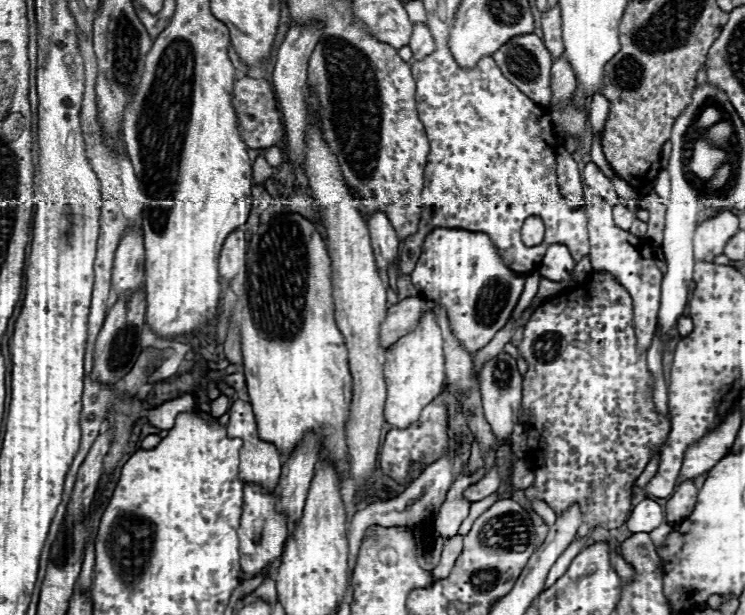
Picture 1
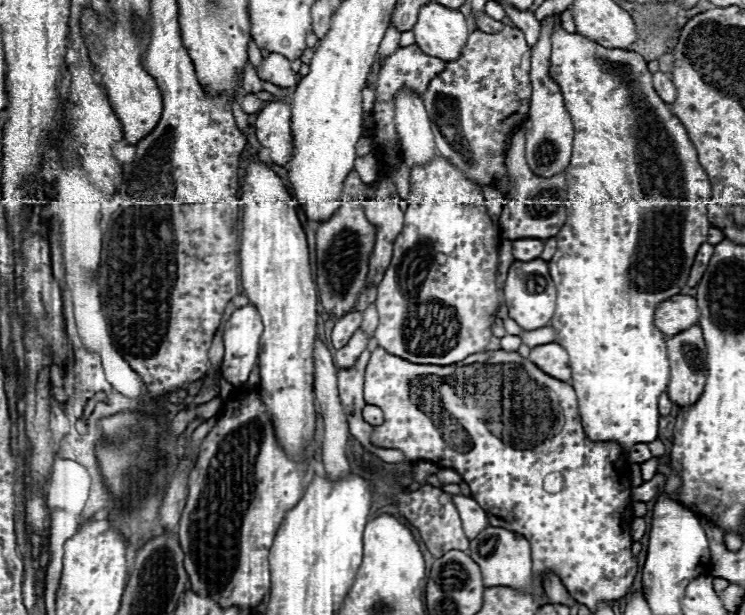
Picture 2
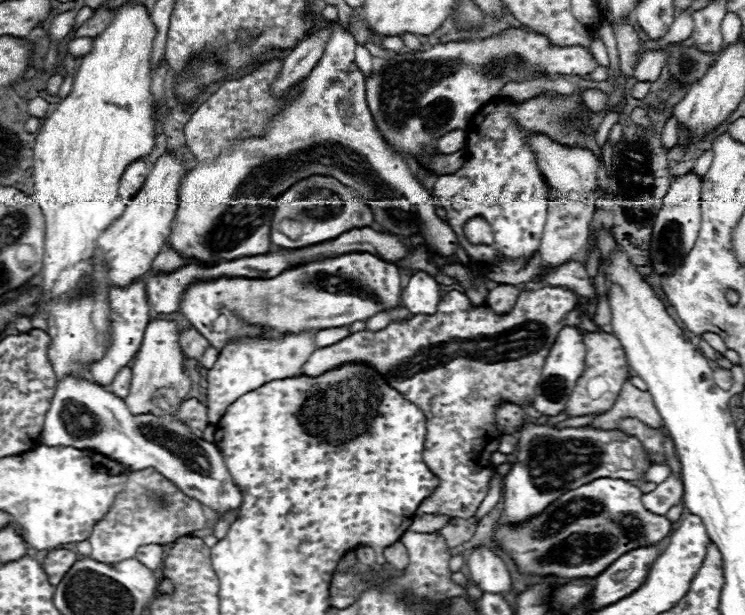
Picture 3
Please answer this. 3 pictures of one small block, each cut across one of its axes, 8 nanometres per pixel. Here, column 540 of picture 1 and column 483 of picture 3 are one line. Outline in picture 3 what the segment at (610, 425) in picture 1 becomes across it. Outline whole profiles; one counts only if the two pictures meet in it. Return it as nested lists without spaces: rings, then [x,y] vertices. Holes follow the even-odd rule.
[[[540,286],[540,288],[536,288],[536,290],[522,290],[522,292],[520,292],[520,298],[518,298],[518,302],[516,302],[516,306],[514,306],[510,312],[506,312],[506,314],[496,314],[496,312],[490,310],[488,306],[472,306],[472,302],[468,300],[466,294],[452,290],[452,292],[448,292],[448,294],[440,300],[440,306],[438,306],[436,314],[432,314],[432,316],[422,316],[422,314],[418,314],[418,316],[412,316],[412,318],[406,320],[406,322],[390,322],[386,328],[382,328],[382,330],[378,330],[378,332],[362,330],[362,332],[356,332],[356,334],[350,334],[348,338],[344,338],[344,340],[340,340],[340,342],[336,342],[336,344],[332,344],[332,346],[318,348],[318,350],[308,358],[308,362],[302,366],[302,372],[300,372],[300,374],[302,374],[302,376],[316,378],[316,376],[320,376],[320,374],[324,374],[324,372],[328,372],[328,370],[334,370],[334,368],[338,368],[338,366],[342,366],[342,364],[350,364],[350,362],[370,364],[370,366],[372,366],[372,368],[374,368],[374,370],[376,370],[394,390],[398,390],[406,400],[410,400],[412,404],[416,404],[416,406],[424,412],[424,418],[426,418],[426,428],[428,428],[428,432],[426,432],[426,442],[424,442],[424,462],[426,462],[428,468],[438,476],[440,486],[434,490],[432,498],[426,498],[424,502],[420,502],[420,510],[416,510],[416,516],[420,516],[420,514],[448,514],[450,518],[472,518],[474,512],[478,510],[478,506],[482,504],[482,500],[486,498],[486,494],[488,494],[486,490],[490,488],[488,484],[490,484],[490,480],[492,480],[492,476],[494,476],[494,472],[496,472],[496,468],[498,468],[498,466],[494,466],[492,460],[488,458],[492,452],[498,450],[500,438],[502,438],[502,432],[500,432],[500,428],[498,428],[498,424],[496,424],[496,410],[498,410],[498,404],[500,404],[500,402],[512,402],[512,404],[516,404],[516,406],[534,404],[534,398],[536,398],[536,384],[538,384],[538,380],[540,380],[540,374],[542,374],[542,368],[544,368],[544,360],[546,360],[546,356],[548,356],[552,344],[554,344],[556,334],[558,334],[564,326],[576,326],[576,328],[582,330],[580,318],[578,318],[578,296],[576,296],[572,290],[562,288],[562,286]]]

